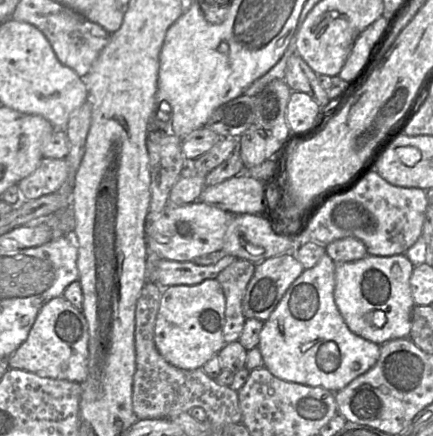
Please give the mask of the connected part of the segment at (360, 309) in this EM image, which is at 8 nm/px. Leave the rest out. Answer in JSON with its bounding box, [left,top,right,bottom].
[334,254,415,345]

